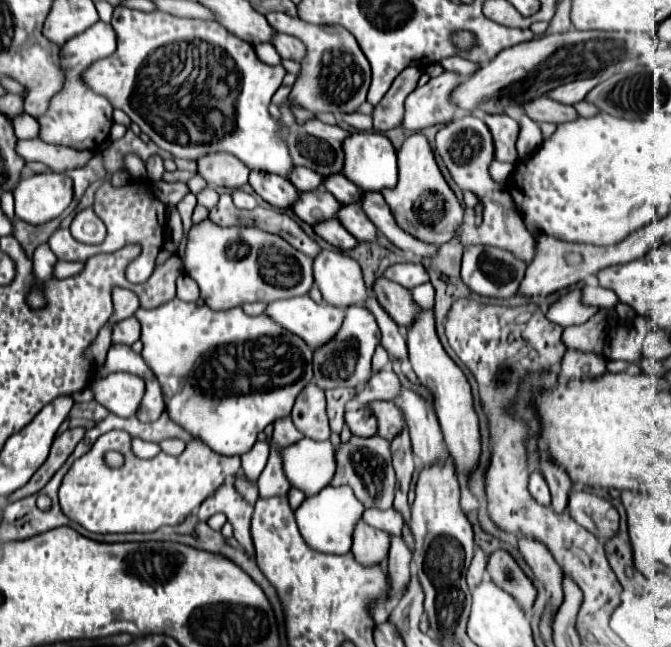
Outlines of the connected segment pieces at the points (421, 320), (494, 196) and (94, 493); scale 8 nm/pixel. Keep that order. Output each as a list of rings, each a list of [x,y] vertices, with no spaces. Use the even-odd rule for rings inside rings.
[[[420,309],[414,317],[414,323],[408,327],[408,355],[414,373],[418,375],[420,383],[430,391],[434,399],[434,411],[438,415],[446,447],[450,451],[450,457],[454,459],[454,467],[458,475],[470,477],[480,461],[480,429],[478,429],[478,415],[474,411],[470,383],[462,369],[448,357],[444,351],[436,329],[434,329],[434,311]]]
[[[474,115],[458,117],[438,131],[436,149],[442,157],[442,161],[446,163],[448,171],[452,173],[454,181],[458,183],[458,187],[464,191],[472,191],[484,205],[484,221],[480,223],[480,227],[476,231],[470,231],[470,237],[460,237],[462,245],[482,243],[482,245],[506,247],[508,251],[514,251],[514,255],[518,255],[520,259],[526,259],[526,263],[530,263],[530,259],[534,257],[534,239],[532,239],[530,231],[526,229],[520,213],[516,211],[506,187],[498,185],[490,177],[490,171],[488,171],[488,167],[494,159],[494,145],[492,145],[492,135],[490,135],[488,125]]]
[[[110,431],[98,437],[94,447],[82,455],[80,459],[74,461],[66,477],[62,479],[62,485],[58,489],[58,500],[64,515],[76,523],[80,523],[84,529],[92,533],[152,533],[160,529],[162,525],[178,525],[182,523],[192,509],[196,509],[206,497],[210,497],[224,481],[226,477],[234,477],[240,471],[240,457],[224,457],[214,453],[206,443],[198,437],[192,437],[186,443],[186,449],[178,455],[166,455],[158,453],[154,459],[138,459],[132,453],[132,437],[126,435],[126,431]],[[106,451],[120,451],[126,455],[126,463],[120,469],[110,469],[104,463],[104,453]]]

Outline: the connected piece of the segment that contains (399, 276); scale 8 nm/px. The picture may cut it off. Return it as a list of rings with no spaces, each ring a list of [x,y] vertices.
[[[398,263],[398,265],[392,265],[384,273],[384,277],[400,283],[406,289],[414,289],[416,285],[428,281],[428,273],[426,273],[422,263]]]

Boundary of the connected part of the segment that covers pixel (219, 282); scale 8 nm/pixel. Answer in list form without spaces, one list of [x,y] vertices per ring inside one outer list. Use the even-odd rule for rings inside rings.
[[[204,219],[202,223],[190,227],[184,253],[184,271],[198,283],[200,299],[214,311],[232,309],[242,303],[254,303],[254,301],[272,303],[276,299],[306,295],[314,283],[312,259],[300,253],[298,249],[290,247],[290,243],[284,241],[280,235],[260,231],[258,227],[220,227],[210,219]]]

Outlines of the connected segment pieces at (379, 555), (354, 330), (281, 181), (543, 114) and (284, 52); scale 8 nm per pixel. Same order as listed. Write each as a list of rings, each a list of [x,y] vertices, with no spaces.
[[[364,521],[358,523],[354,529],[354,545],[352,553],[356,561],[364,567],[374,567],[382,565],[388,557],[388,547],[390,547],[390,537],[384,531],[378,531]]]
[[[352,305],[346,309],[346,319],[342,323],[342,329],[338,335],[326,343],[324,347],[314,351],[314,381],[320,389],[334,389],[334,387],[358,387],[368,383],[372,377],[370,361],[374,355],[376,345],[380,343],[380,329],[370,313],[368,307],[364,305]]]
[[[252,169],[248,183],[272,207],[290,209],[290,205],[298,197],[296,187],[286,177],[280,177],[280,175],[268,173],[268,171],[256,171],[256,169]]]
[[[548,97],[542,99],[532,99],[530,103],[522,103],[522,111],[524,115],[528,115],[532,121],[536,123],[566,123],[576,119],[576,111],[572,105],[562,105],[562,103],[554,103]]]
[[[276,33],[274,39],[270,41],[274,45],[274,49],[278,51],[278,55],[282,59],[294,59],[294,61],[302,61],[302,55],[306,53],[306,47],[302,45],[300,39],[294,39],[292,35],[284,35],[284,33]]]

